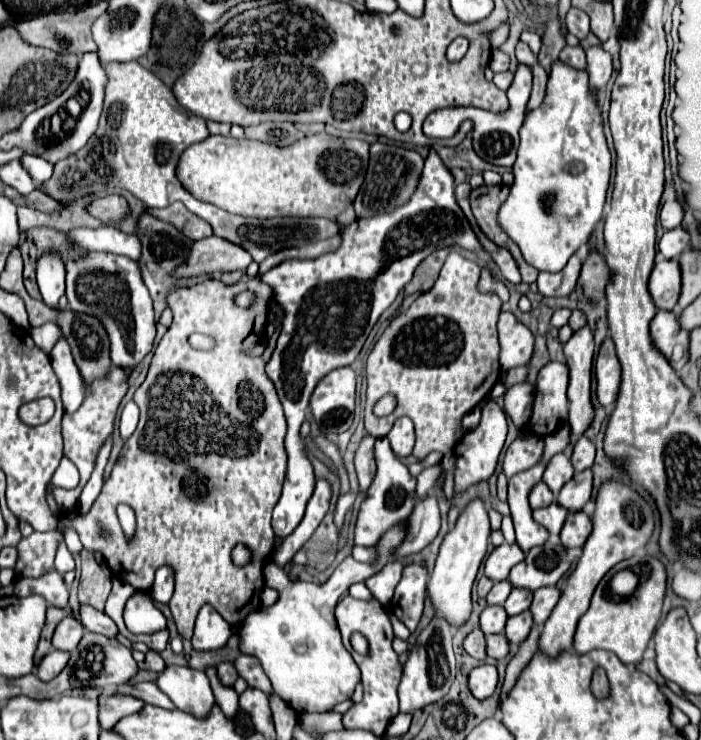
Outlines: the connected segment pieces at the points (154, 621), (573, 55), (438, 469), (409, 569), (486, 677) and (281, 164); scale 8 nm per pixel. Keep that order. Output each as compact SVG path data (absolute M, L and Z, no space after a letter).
M135 592L125 606L125 624L133 634L153 634L163 630L167 622L163 612L155 608L147 594Z
M581 44L577 46L565 46L559 54L559 58L567 64L571 64L573 68L585 68L587 66L587 58L585 58L585 48Z
M435 464L431 468L425 468L419 476L417 476L417 496L425 496L427 492L431 492L431 488L435 486L435 480L441 476L443 466Z
M407 564L403 578L395 588L395 596L389 602L389 610L413 632L425 606L425 582L427 568L419 564Z
M481 664L469 674L469 690L479 700L489 698L497 688L497 668L491 664Z
M313 134L313 136L305 136L303 140L291 144L291 146L275 146L275 144L267 144L267 142L259 142L259 140L249 140L249 138L231 138L231 136L209 136L203 142L193 144L191 148L187 148L187 152L183 152L183 158L179 158L179 168L177 168L177 176L181 180L181 184L199 200L203 202L211 202L227 212L233 214L241 214L241 216L255 216L255 218L275 218L275 216L321 216L321 218L329 218L333 222L337 222L341 228L349 226L355 220L355 212L353 212L353 200L365 180L365 172L369 166L369 144L363 140L343 140L343 138L335 138L329 134Z

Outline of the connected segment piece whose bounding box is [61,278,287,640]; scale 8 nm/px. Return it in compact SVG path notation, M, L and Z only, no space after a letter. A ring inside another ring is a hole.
M207 278L185 288L173 286L167 292L167 304L173 310L173 324L155 348L149 374L133 398L141 408L139 426L125 442L119 460L91 510L87 514L77 514L73 520L61 520L63 528L75 528L85 550L101 552L113 576L135 586L135 590L147 592L151 588L155 568L161 564L171 566L175 570L171 612L177 630L185 640L191 640L195 618L205 604L211 604L233 626L239 626L249 612L262 605L260 595L265 582L261 570L263 556L271 554L271 510L281 496L281 484L285 480L287 454L283 440L287 426L275 386L265 372L267 362L261 356L251 356L247 352L259 344L265 332L271 298L273 288L257 278L237 284ZM243 288L257 294L251 310L243 310L233 304L233 294ZM195 332L211 336L215 346L211 350L195 350L189 344L189 336ZM207 392L217 406L217 412L223 410L225 414L215 414L215 408L207 408ZM121 502L129 504L137 514L137 530L131 540L125 538L121 524L113 522L115 506ZM97 524L103 524L111 536L103 538ZM239 542L253 548L255 556L259 556L247 568L235 568L235 564L231 564L231 548Z

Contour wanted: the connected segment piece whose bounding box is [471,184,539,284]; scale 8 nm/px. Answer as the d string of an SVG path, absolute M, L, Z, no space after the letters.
M497 184L497 186L481 186L481 188L475 188L475 190L471 192L471 210L473 210L475 218L477 218L479 228L481 228L495 244L499 244L499 246L511 250L511 254L515 256L515 260L517 260L517 264L519 264L523 282L533 284L533 282L537 280L539 270L525 264L525 258L523 258L519 246L509 238L509 234L499 226L499 220L497 220L497 212L499 212L501 204L507 200L509 190L511 190L511 184Z

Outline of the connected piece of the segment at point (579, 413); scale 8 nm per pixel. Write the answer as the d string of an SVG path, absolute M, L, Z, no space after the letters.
M585 324L565 344L565 356L569 366L569 424L573 440L581 436L593 420L591 404L591 364L593 364L593 332Z

